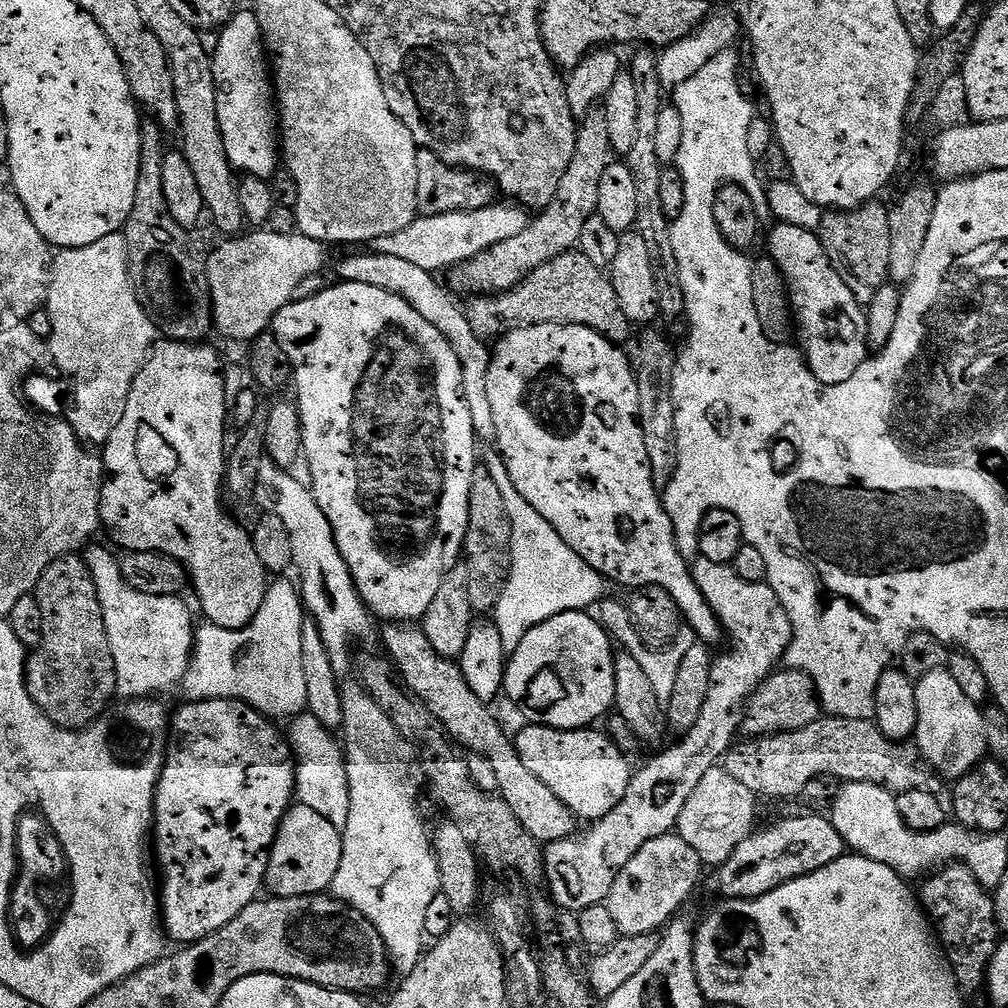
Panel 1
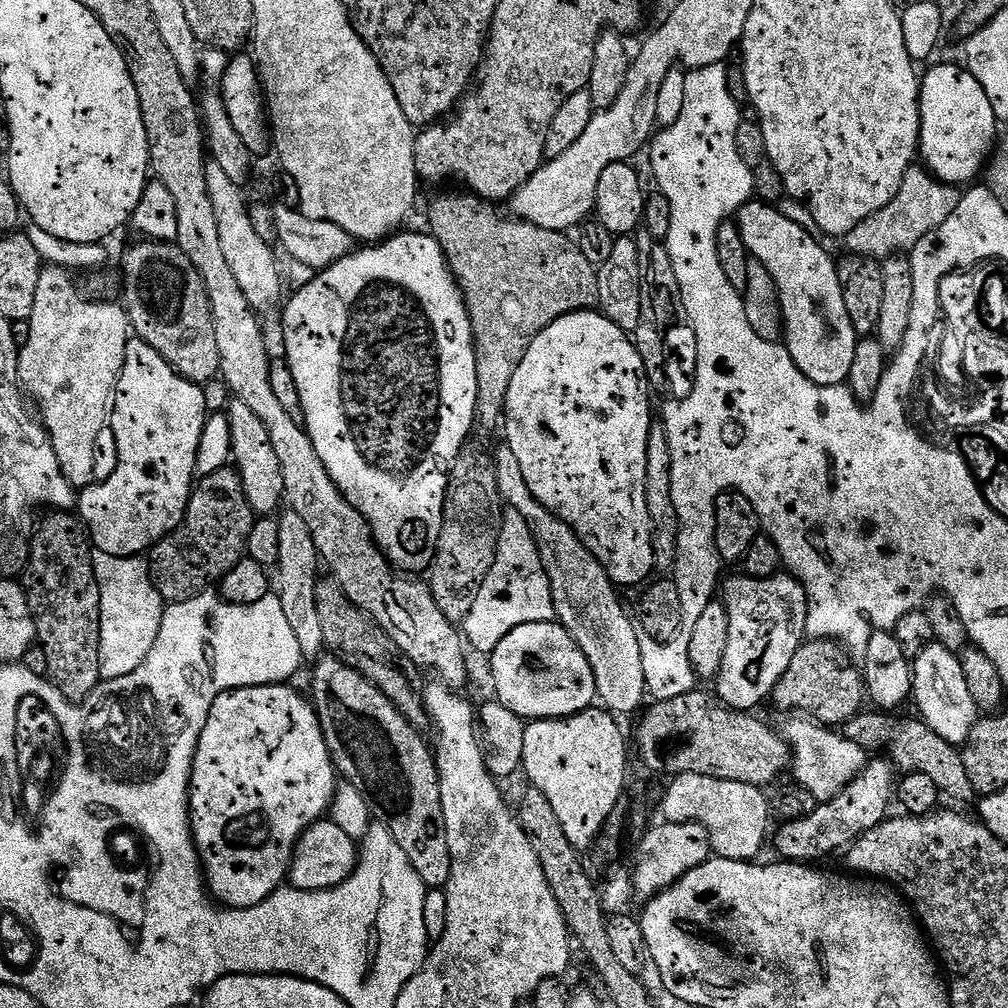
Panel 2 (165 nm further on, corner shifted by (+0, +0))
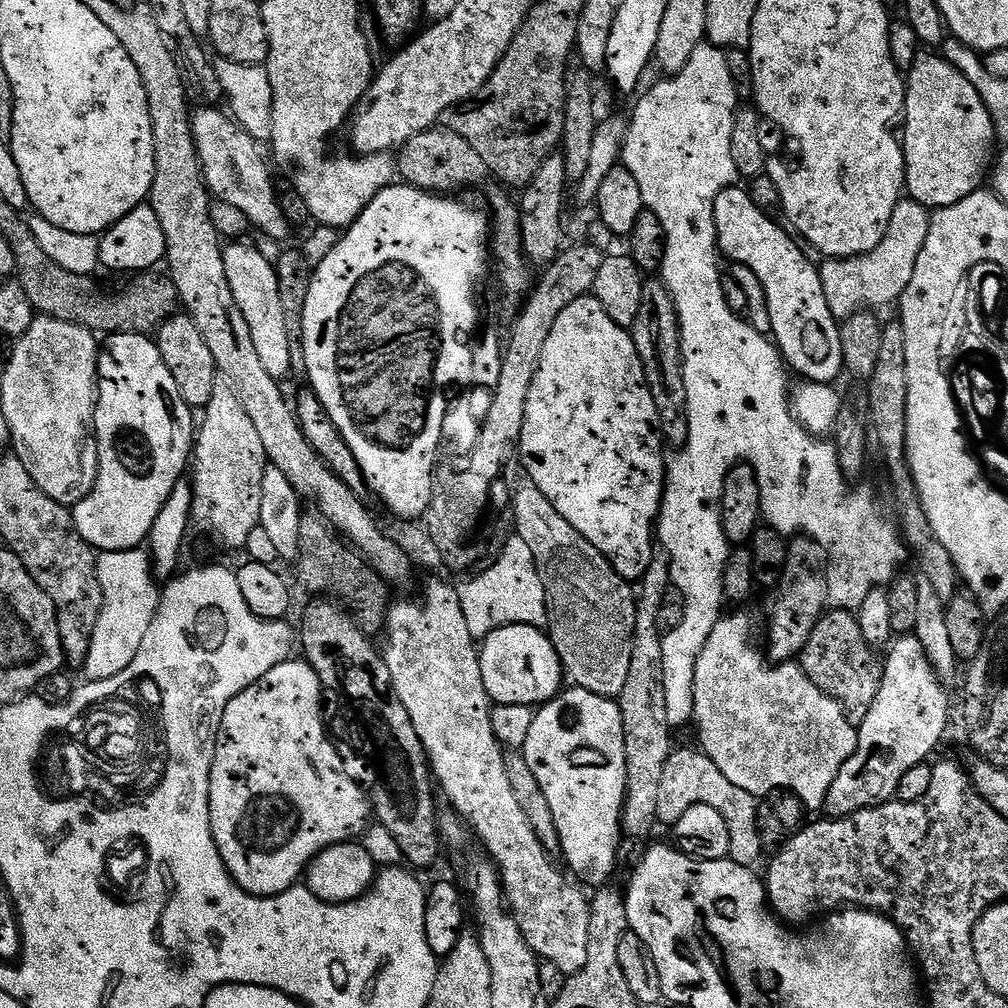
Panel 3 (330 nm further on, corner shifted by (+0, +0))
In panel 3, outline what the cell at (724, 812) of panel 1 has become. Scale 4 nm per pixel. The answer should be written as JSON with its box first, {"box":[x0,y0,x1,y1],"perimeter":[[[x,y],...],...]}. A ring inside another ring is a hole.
{"box":[657,747,762,866],"perimeter":[[[677,747],[666,762],[658,794],[657,821],[661,825],[675,826],[678,818],[682,818],[682,814],[686,814],[690,806],[699,804],[714,806],[714,810],[718,810],[718,814],[726,818],[726,826],[730,830],[728,856],[735,864],[756,866],[760,860],[760,848],[762,849],[760,831],[756,821],[757,797],[746,794],[746,790],[734,786],[734,782],[729,782],[726,774],[722,774],[722,770],[718,770],[718,766],[714,766],[714,762],[710,762],[708,756],[695,747],[692,748]]]}

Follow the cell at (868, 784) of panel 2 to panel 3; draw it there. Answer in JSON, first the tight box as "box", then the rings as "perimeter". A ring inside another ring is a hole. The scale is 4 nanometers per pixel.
{"box":[823,634,948,817],"perimeter":[[[914,634],[897,635],[887,652],[878,698],[874,698],[870,714],[858,725],[858,746],[846,766],[838,770],[838,778],[834,778],[834,786],[824,799],[823,811],[829,817],[852,816],[858,810],[889,803],[898,782],[902,782],[902,774],[925,763],[948,728],[947,687],[932,669],[920,639]]]}

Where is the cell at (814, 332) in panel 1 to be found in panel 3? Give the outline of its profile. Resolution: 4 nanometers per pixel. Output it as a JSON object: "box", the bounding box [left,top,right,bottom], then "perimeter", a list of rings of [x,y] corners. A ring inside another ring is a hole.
{"box":[714,186,844,384],"perimeter":[[[733,186],[716,195],[714,226],[719,251],[723,255],[725,252],[732,264],[750,266],[750,270],[758,274],[758,282],[762,282],[766,290],[766,324],[772,327],[771,339],[780,349],[785,365],[805,381],[832,384],[844,372],[840,324],[834,314],[830,314],[819,267],[815,263],[812,265],[809,253],[791,235],[788,237],[776,222],[754,206],[743,187]]]}

